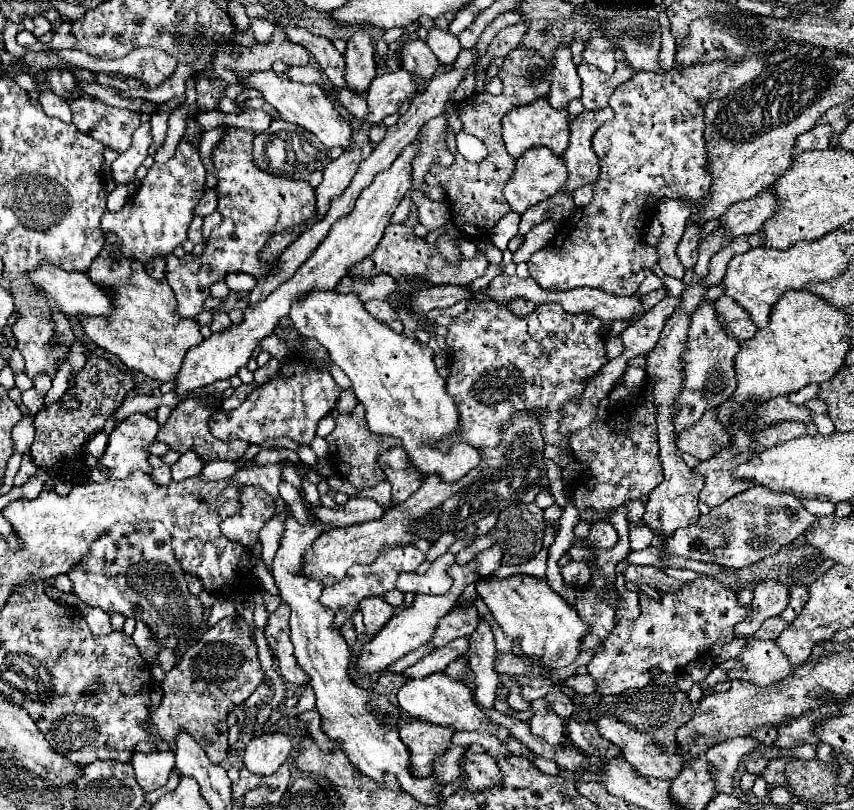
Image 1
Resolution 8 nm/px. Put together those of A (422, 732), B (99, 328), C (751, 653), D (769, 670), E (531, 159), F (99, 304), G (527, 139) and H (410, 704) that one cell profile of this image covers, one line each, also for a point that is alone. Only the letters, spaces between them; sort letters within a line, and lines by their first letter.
A
B
C D
E
F
G
H

